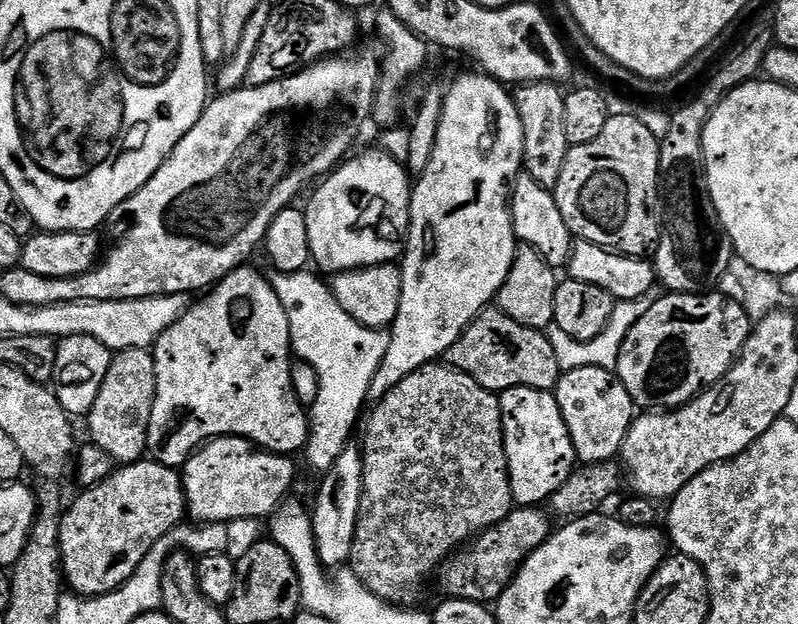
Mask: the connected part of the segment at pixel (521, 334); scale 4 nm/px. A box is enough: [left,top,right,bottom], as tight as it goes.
[454,306,560,390]

